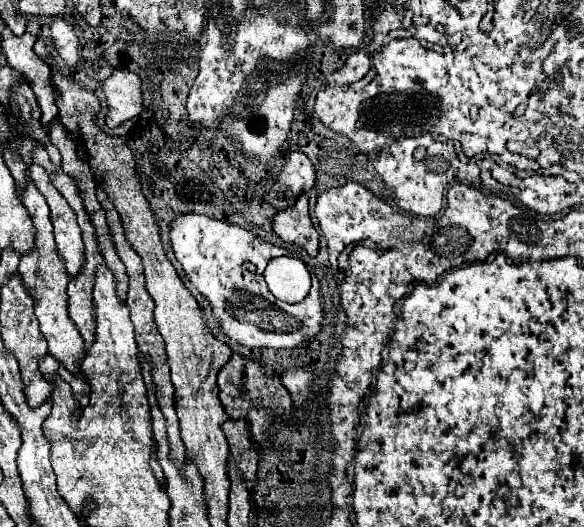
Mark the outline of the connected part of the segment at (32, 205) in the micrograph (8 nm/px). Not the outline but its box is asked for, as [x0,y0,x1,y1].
[18,177,86,379]

